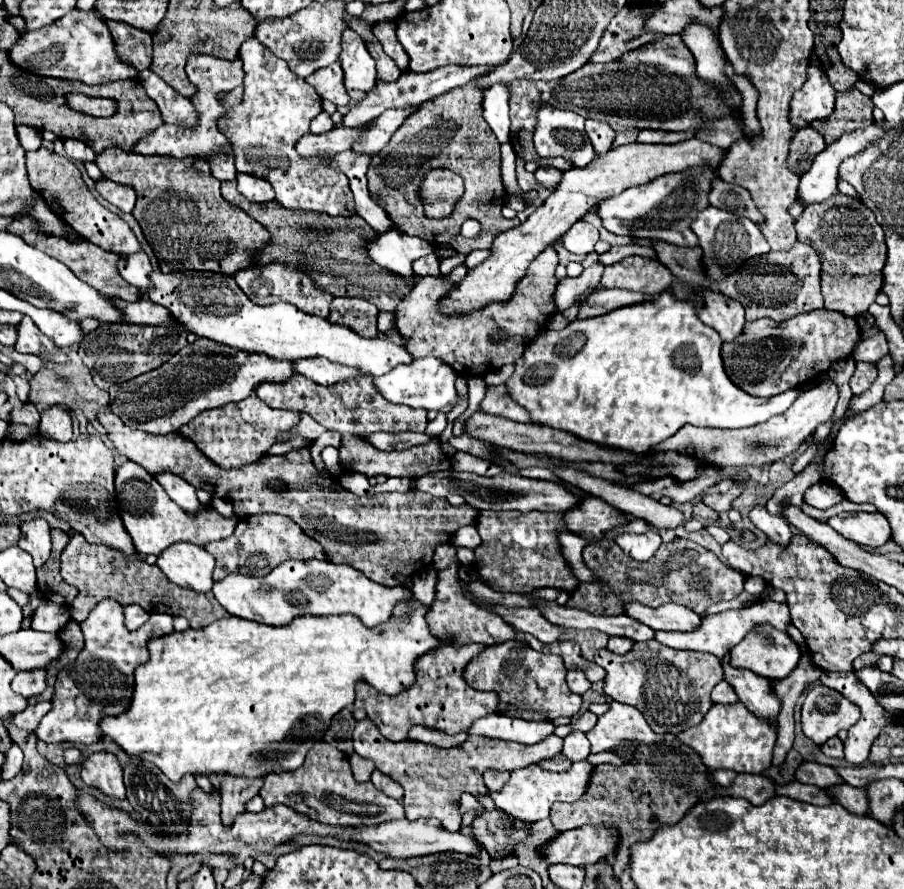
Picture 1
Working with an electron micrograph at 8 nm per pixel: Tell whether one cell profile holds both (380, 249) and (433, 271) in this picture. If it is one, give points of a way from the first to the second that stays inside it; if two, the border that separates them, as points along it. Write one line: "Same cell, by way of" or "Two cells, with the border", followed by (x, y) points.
Two cells, with the border (416, 278), (415, 272), (413, 272), (412, 267), (413, 262), (416, 259), (419, 259), (420, 257), (426, 256), (427, 254), (432, 254), (434, 252)

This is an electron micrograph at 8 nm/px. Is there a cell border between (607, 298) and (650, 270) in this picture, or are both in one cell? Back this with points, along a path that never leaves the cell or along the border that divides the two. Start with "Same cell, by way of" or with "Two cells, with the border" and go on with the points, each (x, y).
Two cells, with the border (603, 288), (625, 289), (628, 291), (635, 291), (638, 293), (646, 294), (647, 296), (655, 297)

